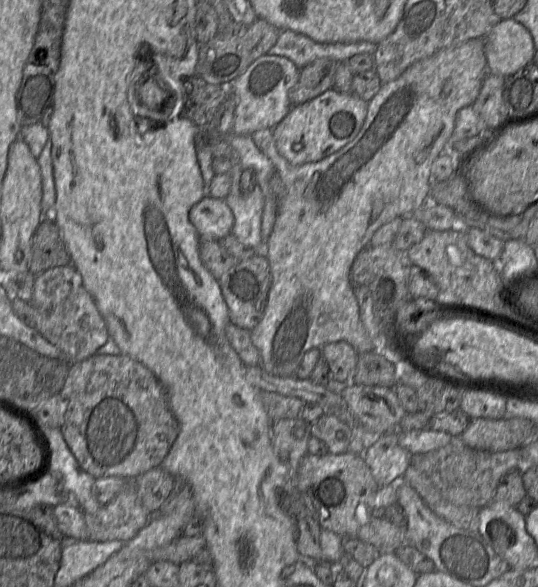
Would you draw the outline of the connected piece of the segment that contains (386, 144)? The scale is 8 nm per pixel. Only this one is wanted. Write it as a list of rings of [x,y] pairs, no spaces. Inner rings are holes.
[[[485,37],[442,49],[413,63],[397,79],[383,84],[367,102],[367,115],[357,136],[337,152],[317,162],[290,164],[278,153],[272,129],[261,129],[251,134],[285,187],[267,243],[271,288],[264,315],[250,331],[251,341],[260,353],[259,366],[267,373],[280,377],[296,376],[307,351],[331,342],[346,341],[358,353],[374,350],[374,342],[361,322],[359,304],[350,280],[353,262],[381,226],[396,217],[411,215],[429,200],[432,163],[443,152],[449,151],[456,115],[460,109],[474,103],[487,74]]]

